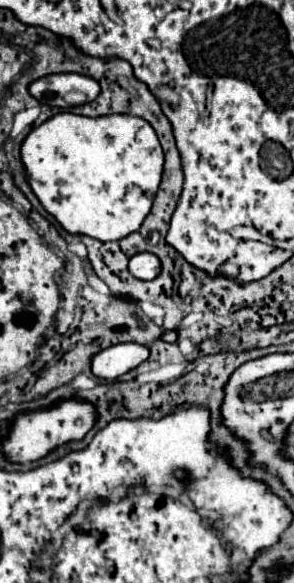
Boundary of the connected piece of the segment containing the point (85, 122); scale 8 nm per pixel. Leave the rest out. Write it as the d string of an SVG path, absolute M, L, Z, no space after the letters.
M60 112L38 128L32 128L22 142L20 158L30 188L38 196L40 204L60 222L60 226L70 234L84 234L102 242L120 240L140 228L150 212L164 164L164 152L154 128L146 120L130 114L90 118Z

